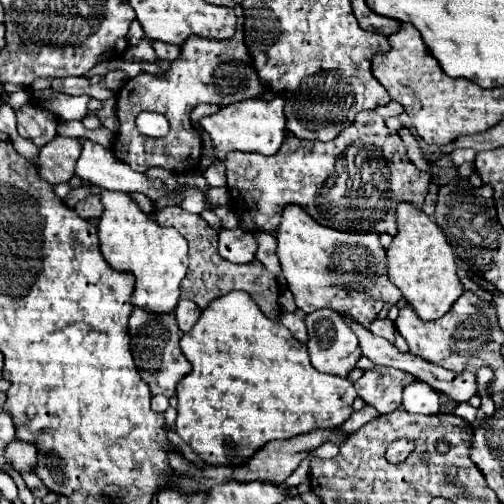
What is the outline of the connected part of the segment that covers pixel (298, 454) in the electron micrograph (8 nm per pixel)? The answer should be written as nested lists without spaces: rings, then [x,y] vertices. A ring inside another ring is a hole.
[[[312,430],[284,442],[270,442],[260,454],[256,454],[254,464],[250,462],[250,476],[254,472],[254,482],[282,484],[312,450],[324,442],[340,446],[346,436],[348,434],[342,430]]]

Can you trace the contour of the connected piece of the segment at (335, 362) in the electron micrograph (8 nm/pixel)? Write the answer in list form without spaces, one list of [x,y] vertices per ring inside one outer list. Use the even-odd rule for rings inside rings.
[[[316,310],[306,316],[306,328],[308,328],[308,344],[306,344],[308,354],[312,360],[312,366],[318,372],[326,372],[334,376],[348,376],[356,368],[356,362],[362,356],[358,338],[352,332],[352,328],[342,320],[340,314],[332,310]],[[356,350],[358,350],[358,356],[354,356]]]

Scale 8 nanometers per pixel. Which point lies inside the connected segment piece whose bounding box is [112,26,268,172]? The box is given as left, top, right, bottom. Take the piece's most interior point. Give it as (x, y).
(200, 75)

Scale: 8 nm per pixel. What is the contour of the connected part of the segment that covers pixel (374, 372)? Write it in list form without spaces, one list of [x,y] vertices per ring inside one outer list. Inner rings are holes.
[[[374,366],[372,370],[364,372],[360,380],[354,382],[358,398],[366,404],[372,404],[380,414],[388,414],[402,404],[402,390],[408,386],[412,378],[396,368]]]

